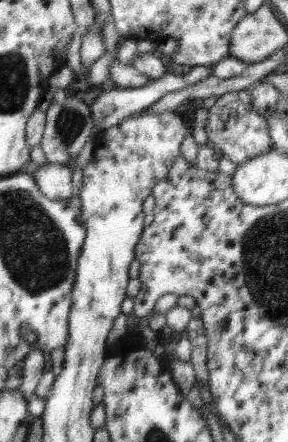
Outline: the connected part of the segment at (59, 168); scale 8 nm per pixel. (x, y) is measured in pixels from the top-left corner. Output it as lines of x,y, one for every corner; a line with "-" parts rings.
48,163
34,171
33,176
39,190
49,198
49,200
70,199
77,191
77,188
72,182
72,171
68,165

